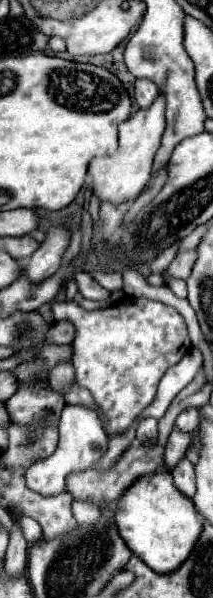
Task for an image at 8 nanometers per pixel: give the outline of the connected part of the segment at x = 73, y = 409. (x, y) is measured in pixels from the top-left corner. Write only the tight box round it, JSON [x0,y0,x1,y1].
[25,404,109,496]

